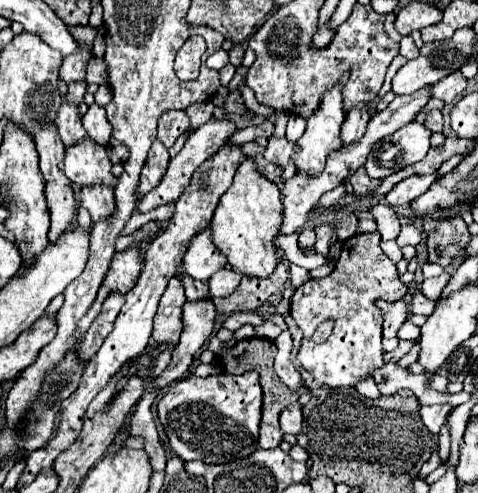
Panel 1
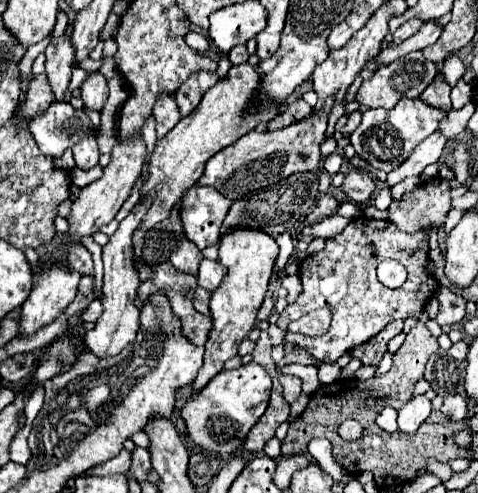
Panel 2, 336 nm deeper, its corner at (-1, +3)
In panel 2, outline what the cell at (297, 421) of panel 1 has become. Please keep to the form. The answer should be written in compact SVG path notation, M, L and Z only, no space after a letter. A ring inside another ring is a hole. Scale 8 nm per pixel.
M280 374L280 382L284 386L284 396L286 396L286 402L294 402L300 392L302 392L302 382L298 376L286 376L286 374Z

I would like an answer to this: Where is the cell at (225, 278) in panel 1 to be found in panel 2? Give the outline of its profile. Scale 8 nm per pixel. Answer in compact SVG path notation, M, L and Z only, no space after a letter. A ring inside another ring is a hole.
M202 260L198 270L198 286L208 292L214 292L220 286L224 276L226 276L226 268L222 268L218 262Z

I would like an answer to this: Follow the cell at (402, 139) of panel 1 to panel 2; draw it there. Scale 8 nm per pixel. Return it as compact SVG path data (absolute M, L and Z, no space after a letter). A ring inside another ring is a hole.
M402 98L392 110L366 110L362 114L362 122L360 126L348 136L350 144L354 146L356 154L362 156L366 162L370 162L374 168L390 172L394 170L398 164L402 164L412 150L430 134L436 132L438 124L448 116L446 110L434 108L426 102L422 102L420 98Z

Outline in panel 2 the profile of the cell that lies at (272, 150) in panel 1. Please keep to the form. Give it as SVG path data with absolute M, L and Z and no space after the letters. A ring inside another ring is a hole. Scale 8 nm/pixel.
M302 98L294 100L282 114L278 114L274 120L268 122L268 128L282 128L286 124L294 124L298 120L302 120L306 114L312 112L312 106L308 106Z

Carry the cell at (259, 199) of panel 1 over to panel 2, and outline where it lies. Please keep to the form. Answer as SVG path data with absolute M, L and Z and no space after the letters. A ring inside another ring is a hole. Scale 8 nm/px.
M232 230L230 236L220 240L218 262L228 268L220 288L212 294L210 312L212 312L212 330L204 344L204 364L198 370L196 380L192 382L192 392L200 392L222 368L224 362L238 354L240 342L248 336L248 332L256 324L256 312L264 300L266 286L278 256L278 244L272 236L264 232L250 232L250 230Z

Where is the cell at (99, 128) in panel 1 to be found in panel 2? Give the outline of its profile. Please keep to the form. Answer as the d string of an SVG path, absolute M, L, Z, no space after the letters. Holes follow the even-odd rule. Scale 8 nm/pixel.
M92 72L80 86L82 100L88 110L102 110L106 98L108 98L108 86L106 78L100 72Z

